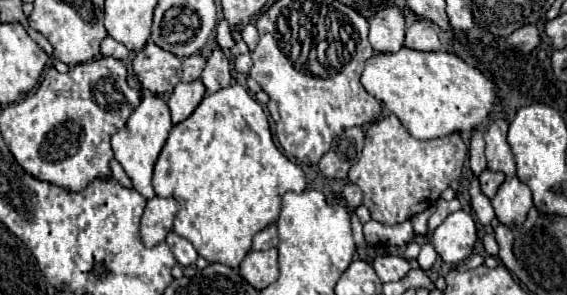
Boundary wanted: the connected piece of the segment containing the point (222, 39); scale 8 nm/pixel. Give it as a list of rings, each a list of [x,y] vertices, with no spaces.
[[[225,18],[219,20],[219,24],[215,28],[215,40],[223,50],[229,50],[233,46],[233,40],[231,40],[231,34],[229,34],[229,24],[227,24]]]

